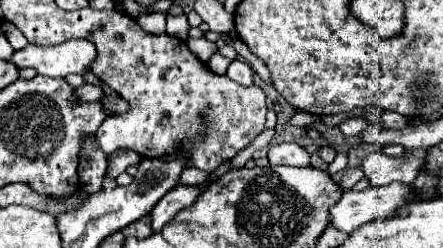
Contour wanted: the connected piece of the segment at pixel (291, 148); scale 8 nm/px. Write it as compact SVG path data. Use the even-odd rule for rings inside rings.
M283 142L269 148L269 162L273 166L309 166L309 154L305 148L293 142Z

